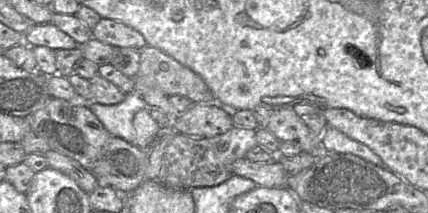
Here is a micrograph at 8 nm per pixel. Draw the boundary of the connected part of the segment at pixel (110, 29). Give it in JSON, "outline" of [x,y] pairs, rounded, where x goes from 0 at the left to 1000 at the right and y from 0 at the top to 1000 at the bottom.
{"outline":[[[236,85],[215,136],[217,178],[264,221],[306,221],[320,235],[343,202],[320,141],[264,89]]]}

